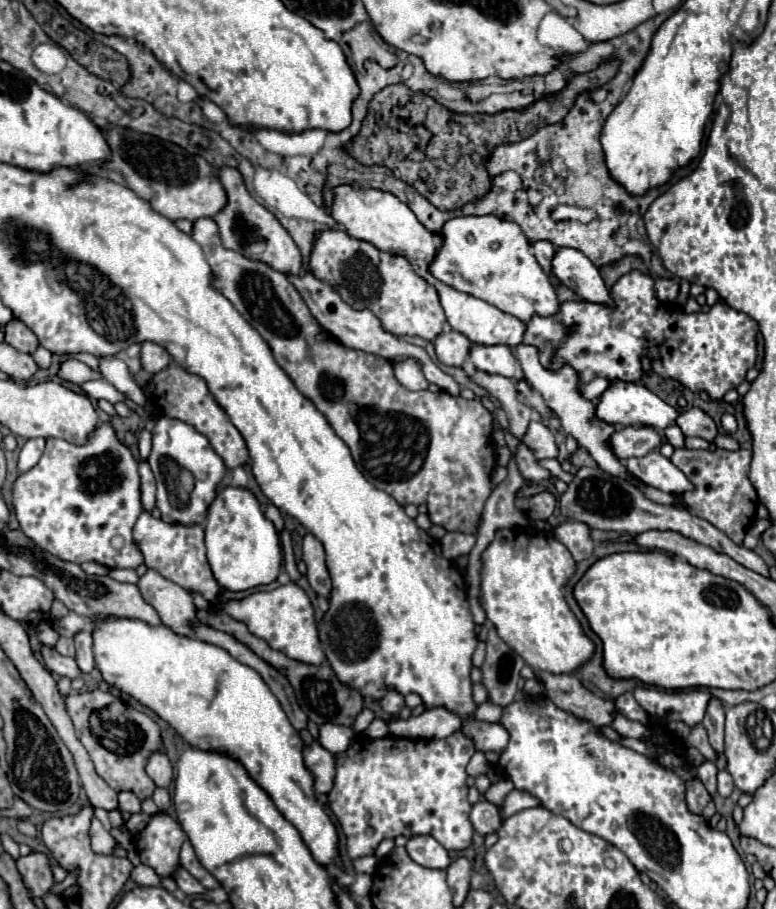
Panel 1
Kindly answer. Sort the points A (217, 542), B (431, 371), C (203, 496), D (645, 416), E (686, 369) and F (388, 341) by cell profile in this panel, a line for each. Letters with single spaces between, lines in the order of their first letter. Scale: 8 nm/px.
A
B F
C
D
E

